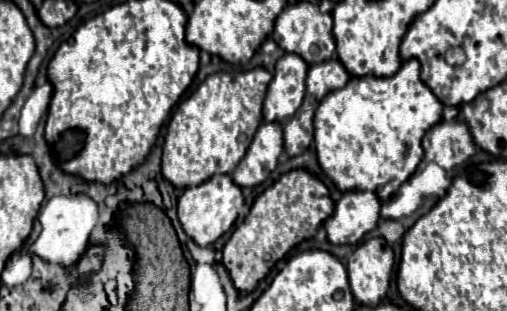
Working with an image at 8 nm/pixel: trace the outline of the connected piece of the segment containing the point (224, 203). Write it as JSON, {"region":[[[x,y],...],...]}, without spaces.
{"region":[[[214,174],[204,184],[184,190],[184,194],[178,200],[178,220],[184,228],[184,232],[198,246],[208,246],[234,226],[242,204],[244,204],[242,190],[232,182],[232,178],[228,174]]]}

